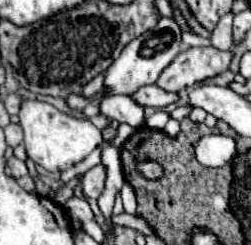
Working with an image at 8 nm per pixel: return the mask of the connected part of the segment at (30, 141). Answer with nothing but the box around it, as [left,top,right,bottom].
[18,100,102,172]

